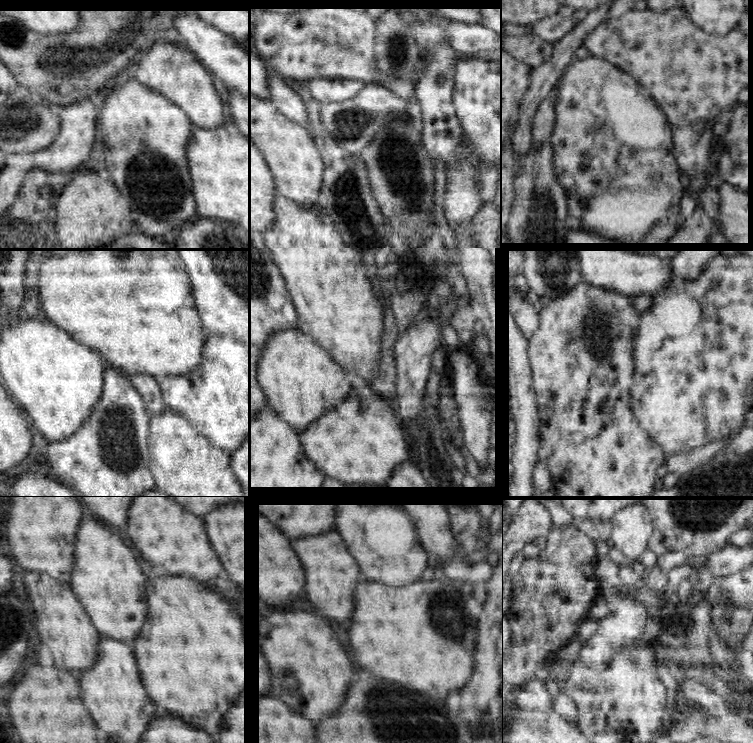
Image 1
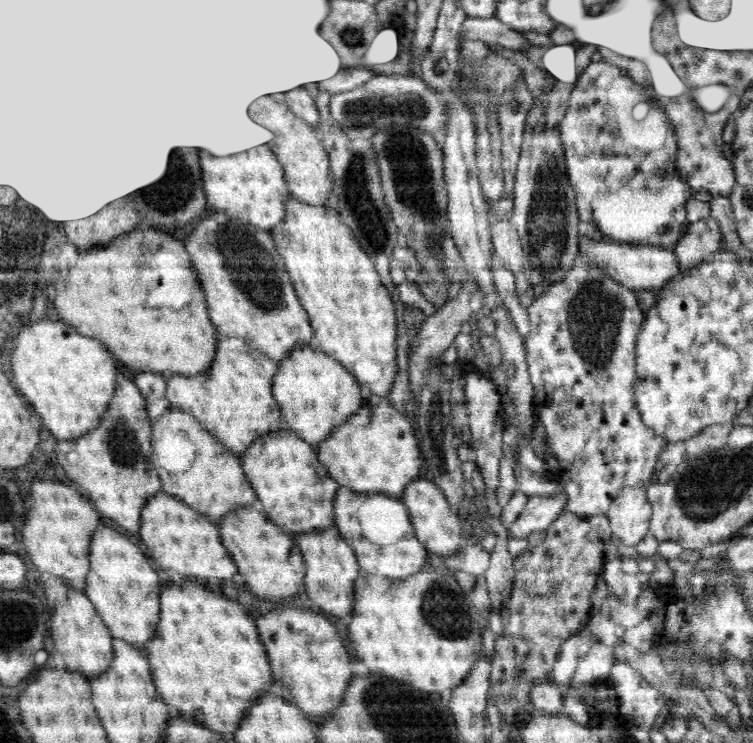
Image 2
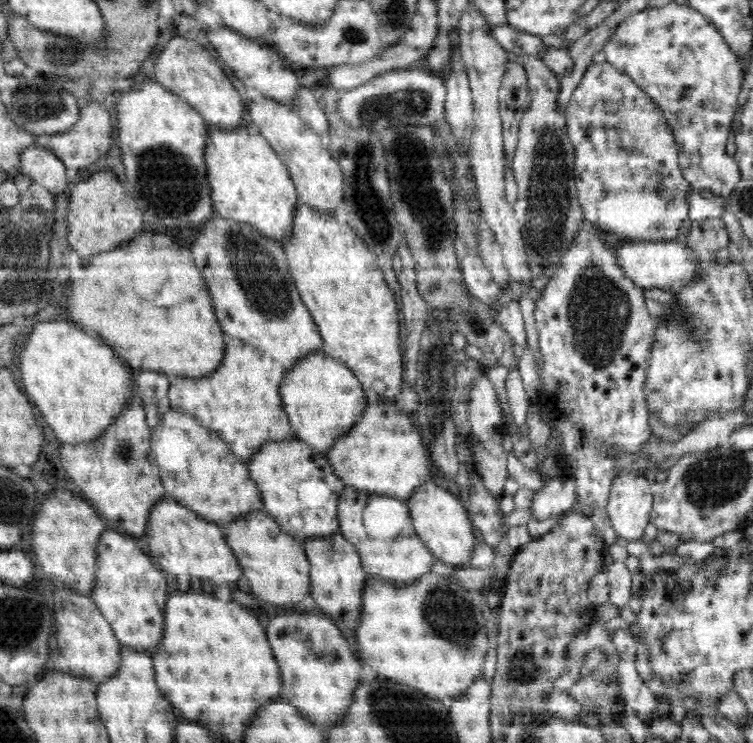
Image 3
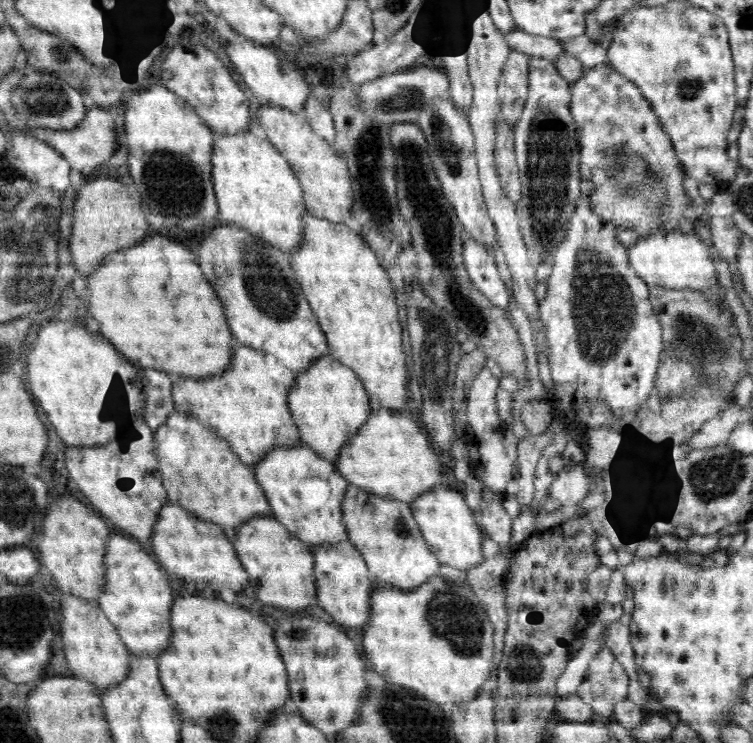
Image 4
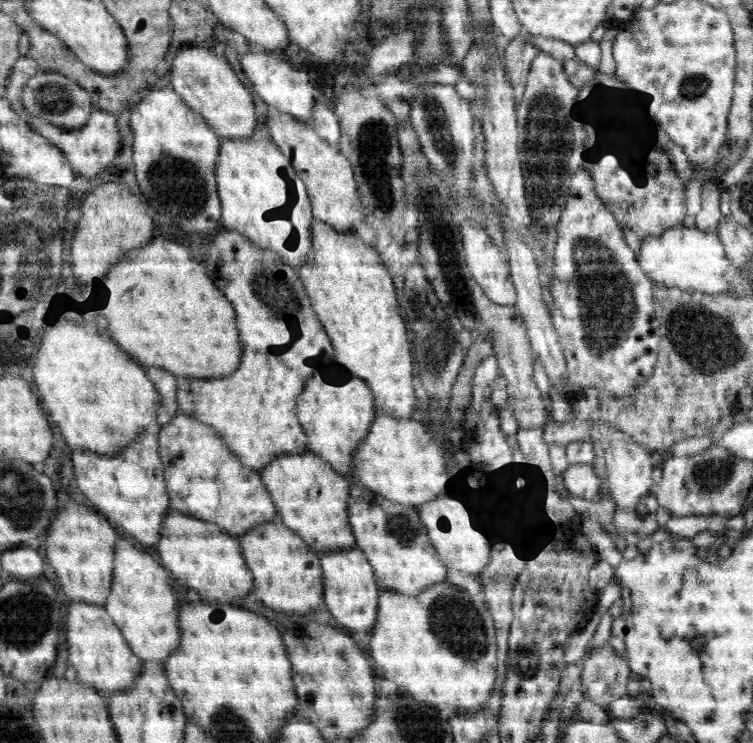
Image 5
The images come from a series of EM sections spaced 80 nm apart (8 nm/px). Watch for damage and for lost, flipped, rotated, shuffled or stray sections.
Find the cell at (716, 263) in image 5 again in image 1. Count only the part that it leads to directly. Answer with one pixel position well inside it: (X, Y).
(612, 268)

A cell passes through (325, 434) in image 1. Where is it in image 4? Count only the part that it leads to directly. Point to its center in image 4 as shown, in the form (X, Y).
(391, 456)

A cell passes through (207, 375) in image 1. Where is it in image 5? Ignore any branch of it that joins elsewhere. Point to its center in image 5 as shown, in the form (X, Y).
(256, 410)

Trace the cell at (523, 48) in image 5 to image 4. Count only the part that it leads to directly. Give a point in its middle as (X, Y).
(513, 85)

